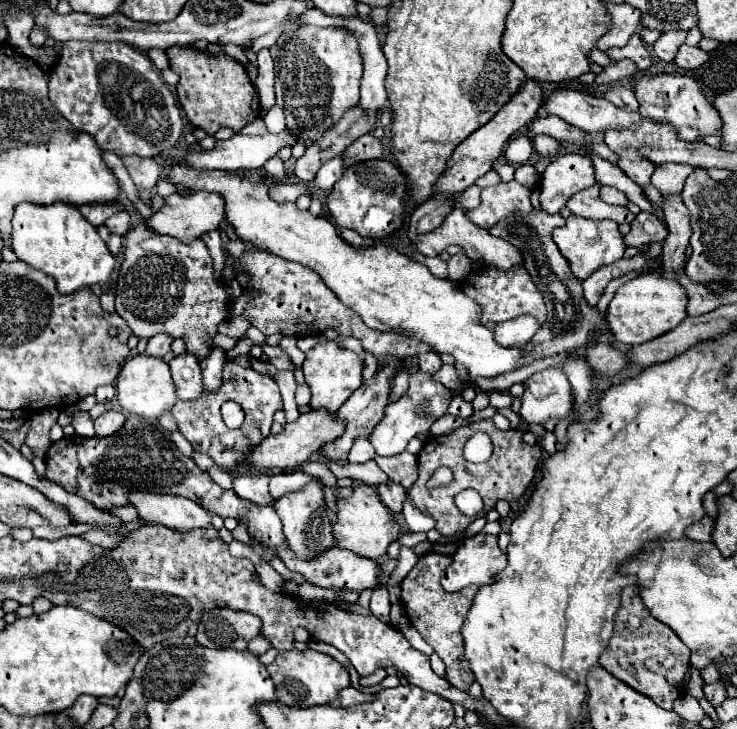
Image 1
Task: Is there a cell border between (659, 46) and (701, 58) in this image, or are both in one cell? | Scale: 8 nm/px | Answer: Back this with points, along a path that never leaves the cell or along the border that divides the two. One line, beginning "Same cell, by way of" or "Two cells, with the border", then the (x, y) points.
Two cells, with the border (673, 63), (673, 60), (675, 59), (675, 56), (677, 55), (679, 48), (685, 43)

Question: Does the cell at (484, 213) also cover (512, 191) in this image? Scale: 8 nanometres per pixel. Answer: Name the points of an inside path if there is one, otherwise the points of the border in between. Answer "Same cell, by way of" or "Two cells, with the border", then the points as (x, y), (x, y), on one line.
Same cell, by way of (490, 198), (513, 192)

